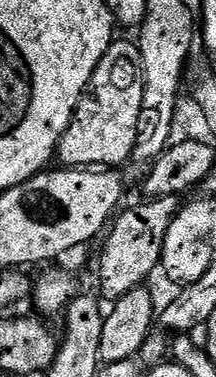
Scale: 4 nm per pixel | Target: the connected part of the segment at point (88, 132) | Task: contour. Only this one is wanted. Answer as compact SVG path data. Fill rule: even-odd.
M115 41L100 60L90 85L78 107L74 110L74 118L58 141L56 158L66 168L118 168L118 165L129 163L133 146L137 142L137 121L142 112L143 73L140 69L139 51L133 41Z

